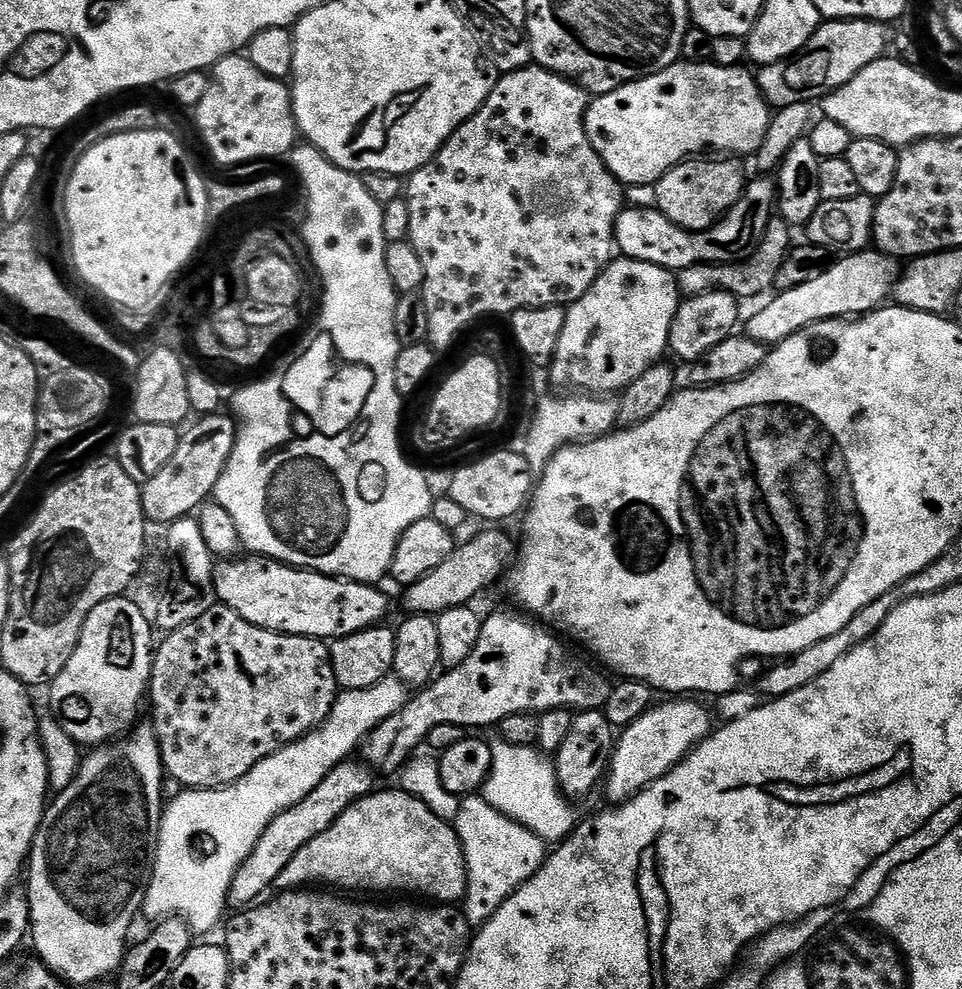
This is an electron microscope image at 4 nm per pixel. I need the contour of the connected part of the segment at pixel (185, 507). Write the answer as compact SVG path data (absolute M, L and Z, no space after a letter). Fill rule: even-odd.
M213 414L197 419L193 428L185 427L180 432L174 458L170 458L170 462L166 462L166 466L162 466L154 478L141 487L145 521L167 526L183 516L192 516L215 493L218 478L222 478L222 470L234 450L238 427L231 415L224 415Z

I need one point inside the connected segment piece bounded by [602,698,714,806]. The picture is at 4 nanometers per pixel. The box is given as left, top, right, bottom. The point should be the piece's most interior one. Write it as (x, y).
(648, 749)

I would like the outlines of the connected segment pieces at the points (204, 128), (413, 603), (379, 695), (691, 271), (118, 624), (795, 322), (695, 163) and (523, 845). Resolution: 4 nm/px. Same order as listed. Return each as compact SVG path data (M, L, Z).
M244 54L227 56L212 65L206 98L202 98L194 116L205 146L220 164L248 164L251 160L287 157L298 144L289 85L262 74Z
M480 532L473 540L461 543L442 562L442 566L430 570L426 578L407 585L404 592L405 613L413 616L437 617L446 610L454 610L463 604L471 605L475 596L480 596L492 583L505 575L514 556L514 540L504 532Z
M400 682L375 684L366 690L341 691L337 695L330 714L320 727L308 732L300 740L288 744L282 750L262 758L250 774L238 778L225 788L201 788L199 790L180 790L167 801L160 817L160 833L156 843L156 855L152 861L152 875L148 877L148 889L144 895L143 919L159 922L169 918L183 920L193 933L208 932L220 920L228 901L228 891L236 871L246 862L254 850L258 838L270 826L278 814L298 806L306 794L310 794L352 752L361 747L364 737L369 736L390 714L398 714L402 706L410 699L410 692Z
M774 218L768 224L766 234L754 250L750 258L740 261L739 264L699 264L698 266L686 266L680 272L675 273L676 286L680 289L681 297L697 296L698 294L710 294L714 290L722 290L726 294L734 294L736 297L762 294L771 289L778 278L778 270L782 262L786 262L789 252L794 247L792 240L793 229L786 221Z
M115 596L90 610L70 662L47 689L51 719L59 722L77 746L111 744L127 736L141 719L140 707L145 707L152 683L154 624L128 599Z
M865 250L841 255L828 267L826 274L813 278L803 286L794 286L794 290L776 292L771 305L764 307L746 325L746 334L759 344L775 346L788 340L795 332L810 329L811 324L819 320L839 321L841 318L859 318L874 312L891 297L901 271L901 265L883 252Z
M689 158L683 164L675 164L669 172L665 172L656 181L656 207L670 222L682 226L688 232L701 232L716 225L727 214L728 211L740 201L740 196L744 192L746 175L732 158Z
M480 794L461 799L454 827L468 867L468 894L462 901L462 911L469 925L479 926L544 865L550 848L529 828L523 828L506 814L494 810L494 806L490 806Z

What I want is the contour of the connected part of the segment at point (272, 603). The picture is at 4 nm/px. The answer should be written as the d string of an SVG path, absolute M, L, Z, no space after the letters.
M244 554L239 558L225 560L216 569L216 599L234 610L246 622L271 632L285 632L287 636L313 636L316 640L331 642L338 636L349 636L367 628L375 628L388 612L388 600L379 587L359 584L357 580L342 580L335 576L324 576L321 572L310 572L282 564L268 556Z

